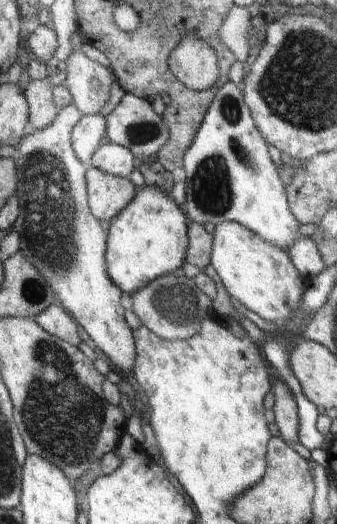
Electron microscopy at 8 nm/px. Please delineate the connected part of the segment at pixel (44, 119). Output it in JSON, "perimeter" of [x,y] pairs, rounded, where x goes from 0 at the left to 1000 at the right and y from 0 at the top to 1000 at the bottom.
{"perimeter":[[[148,147],[92,151],[71,172],[83,198],[83,233],[104,250],[139,244],[169,221],[172,208],[160,200]]]}

